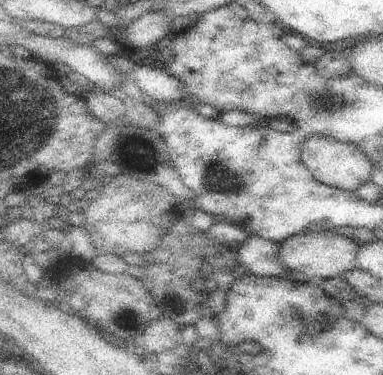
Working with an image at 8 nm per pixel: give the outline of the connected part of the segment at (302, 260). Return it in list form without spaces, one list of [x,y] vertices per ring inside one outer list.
[[[323,230],[320,232],[310,231],[303,234],[291,236],[281,244],[281,264],[291,270],[293,281],[322,281],[330,278],[343,278],[344,275],[356,268],[357,254],[359,254],[360,243],[351,240],[336,230]]]

